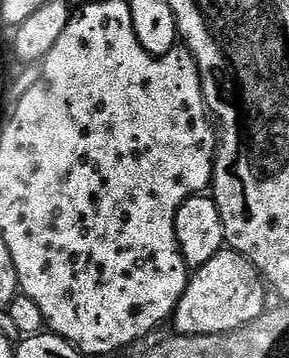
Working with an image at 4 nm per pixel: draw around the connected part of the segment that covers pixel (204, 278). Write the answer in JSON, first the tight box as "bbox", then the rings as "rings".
{"bbox":[172,250,268,336],"rings":[[[229,250],[217,252],[211,260],[204,262],[204,266],[197,268],[186,283],[184,294],[172,317],[173,331],[180,336],[221,336],[223,332],[234,332],[237,328],[251,324],[267,311],[266,296],[268,297],[267,285],[256,266],[248,262],[248,258],[244,258],[239,252]]]}

